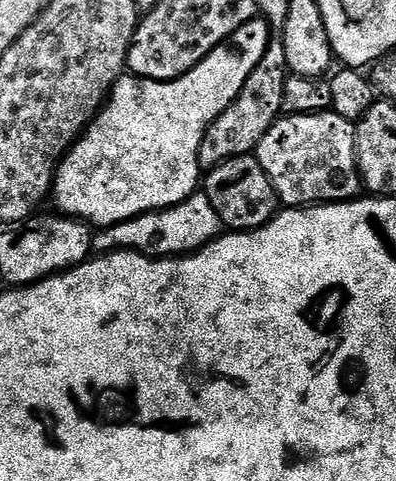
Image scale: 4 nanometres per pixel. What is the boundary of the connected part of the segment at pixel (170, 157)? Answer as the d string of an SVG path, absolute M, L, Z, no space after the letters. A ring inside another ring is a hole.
M260 16L253 21L243 23L243 27L236 29L222 45L216 45L198 65L191 71L184 73L181 77L177 77L174 81L148 81L145 77L122 75L121 78L113 84L113 91L109 94L101 112L89 122L89 128L78 137L68 153L62 157L60 165L57 166L57 176L53 178L51 201L54 201L54 203L61 208L58 210L60 210L64 216L78 218L90 227L106 229L115 223L123 223L132 217L138 217L144 213L153 213L156 209L170 209L171 206L178 205L180 201L187 199L192 193L198 192L199 182L203 177L203 170L199 163L199 147L205 138L205 132L208 131L210 125L213 124L213 120L216 119L219 114L223 111L227 111L227 107L231 107L231 103L239 95L239 91L243 91L243 83L247 83L251 71L255 71L255 67L259 67L259 63L267 51L270 36L270 24L264 16Z

